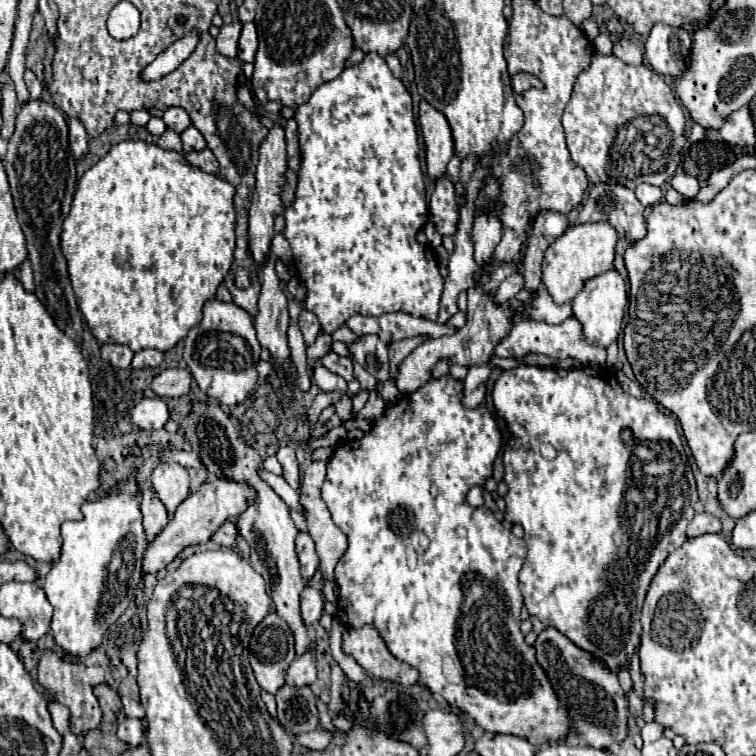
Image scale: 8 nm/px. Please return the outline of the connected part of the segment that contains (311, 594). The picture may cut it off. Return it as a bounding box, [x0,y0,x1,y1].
[302,585,324,625]

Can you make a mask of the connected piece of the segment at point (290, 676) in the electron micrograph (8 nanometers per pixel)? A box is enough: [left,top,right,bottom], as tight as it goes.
[286,651,316,687]

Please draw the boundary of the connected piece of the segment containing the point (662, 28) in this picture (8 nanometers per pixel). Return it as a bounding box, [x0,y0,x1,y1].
[646,23,692,75]

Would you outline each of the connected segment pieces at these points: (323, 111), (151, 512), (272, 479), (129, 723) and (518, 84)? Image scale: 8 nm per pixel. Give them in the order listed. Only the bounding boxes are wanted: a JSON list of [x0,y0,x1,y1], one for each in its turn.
[[284,53,444,333],[140,487,168,541],[258,469,300,511],[118,717,146,747],[512,73,544,93]]

